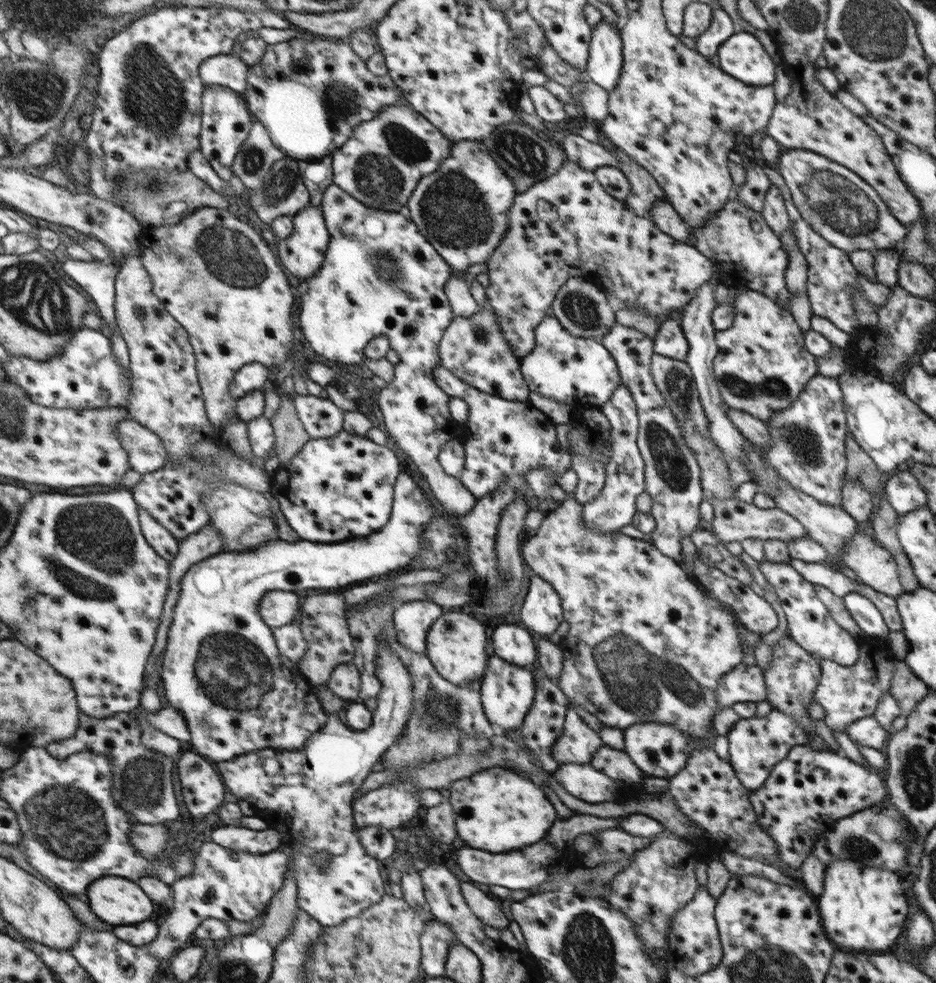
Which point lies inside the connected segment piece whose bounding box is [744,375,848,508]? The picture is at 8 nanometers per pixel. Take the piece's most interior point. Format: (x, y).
(806, 445)

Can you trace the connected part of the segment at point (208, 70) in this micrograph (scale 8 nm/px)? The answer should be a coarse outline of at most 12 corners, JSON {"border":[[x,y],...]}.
{"border":[[233,53],[209,58],[200,68],[206,86],[242,94],[250,66]]}

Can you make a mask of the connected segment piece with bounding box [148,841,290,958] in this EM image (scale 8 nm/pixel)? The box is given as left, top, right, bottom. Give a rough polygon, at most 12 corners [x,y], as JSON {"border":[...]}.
{"border":[[213,841],[172,884],[148,945],[175,956],[208,918],[260,922],[290,856]]}

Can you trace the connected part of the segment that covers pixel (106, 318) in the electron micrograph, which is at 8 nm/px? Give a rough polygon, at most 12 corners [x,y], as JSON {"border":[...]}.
{"border":[[67,260],[63,274],[92,298],[112,331],[115,358],[131,377],[116,317],[115,262]]}

